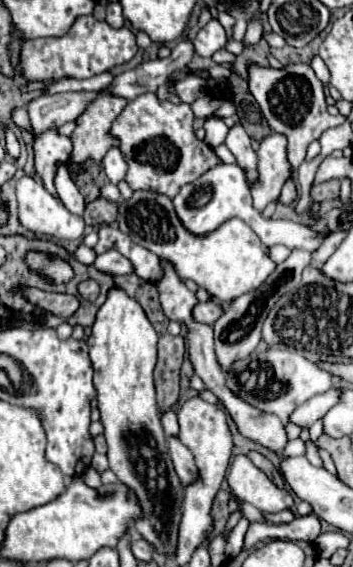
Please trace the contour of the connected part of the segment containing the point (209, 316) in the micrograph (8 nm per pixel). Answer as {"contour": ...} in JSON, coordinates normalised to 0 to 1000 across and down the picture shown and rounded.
{"contour":[[[581,531],[581,534],[558,534],[547,541],[547,563],[564,570],[586,570],[603,573],[615,566],[615,559],[626,559],[626,541],[603,531]]]}

